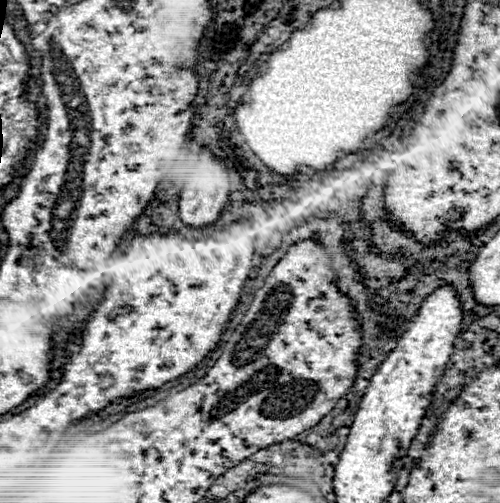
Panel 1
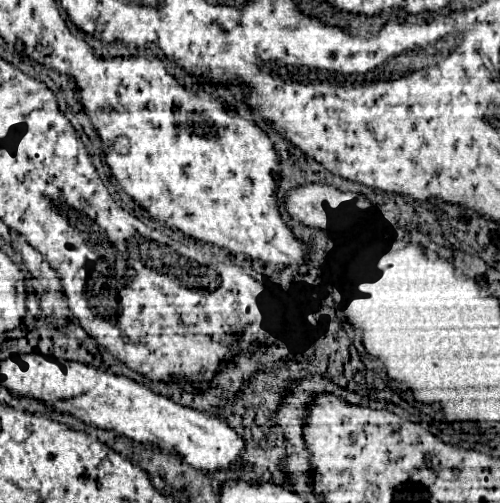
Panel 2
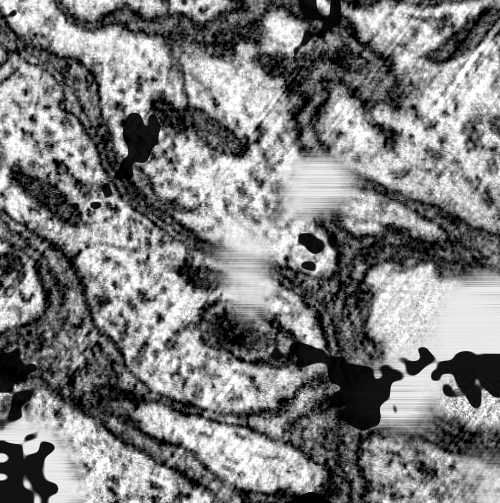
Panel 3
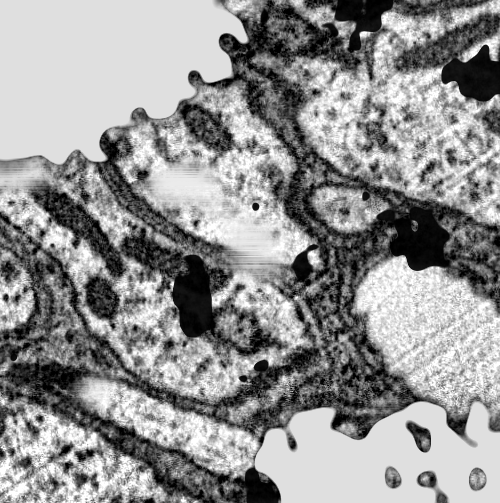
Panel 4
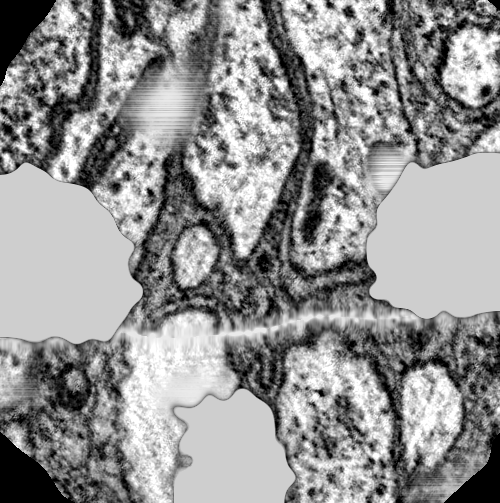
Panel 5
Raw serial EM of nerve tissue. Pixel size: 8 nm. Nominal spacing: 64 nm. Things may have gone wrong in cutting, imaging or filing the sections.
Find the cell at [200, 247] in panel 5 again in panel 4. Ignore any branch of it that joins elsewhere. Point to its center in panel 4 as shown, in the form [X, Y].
[346, 211]

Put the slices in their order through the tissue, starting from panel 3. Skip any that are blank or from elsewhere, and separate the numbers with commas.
3, 4, 2, 1, 5

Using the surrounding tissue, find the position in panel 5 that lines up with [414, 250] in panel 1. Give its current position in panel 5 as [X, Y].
[353, 362]

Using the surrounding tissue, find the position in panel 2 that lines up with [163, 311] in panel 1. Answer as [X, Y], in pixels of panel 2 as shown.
[179, 164]

